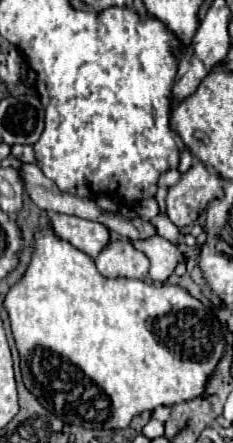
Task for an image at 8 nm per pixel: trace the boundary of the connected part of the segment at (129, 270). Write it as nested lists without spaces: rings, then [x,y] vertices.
[[[129,240],[109,242],[109,246],[95,258],[97,270],[107,278],[137,278],[145,280],[149,272],[149,258],[135,250]]]

